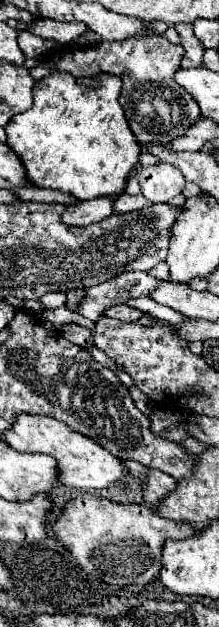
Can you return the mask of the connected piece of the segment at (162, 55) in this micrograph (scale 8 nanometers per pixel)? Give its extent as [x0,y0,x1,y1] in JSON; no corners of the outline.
[30,36,200,142]

